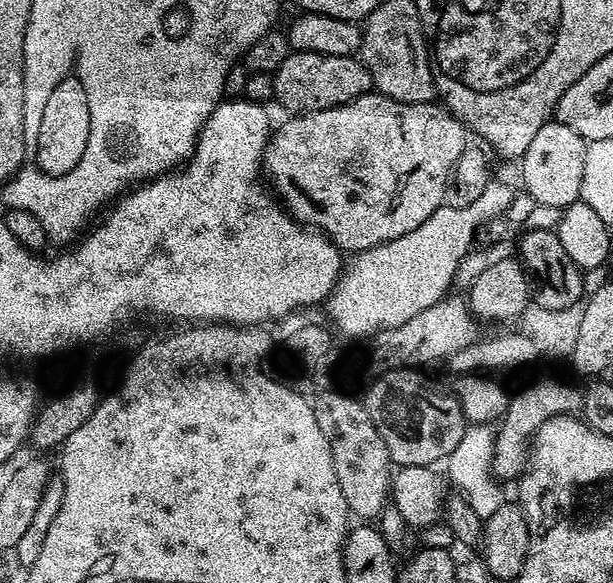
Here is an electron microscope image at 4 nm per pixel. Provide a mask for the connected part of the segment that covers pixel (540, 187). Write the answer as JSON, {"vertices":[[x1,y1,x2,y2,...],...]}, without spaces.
{"vertices":[[556,120,543,124,519,160,521,182,525,185,526,192,533,197,532,201,539,205,551,205,559,211,578,201,583,188,586,155,587,143,583,136,579,136,579,132]]}

